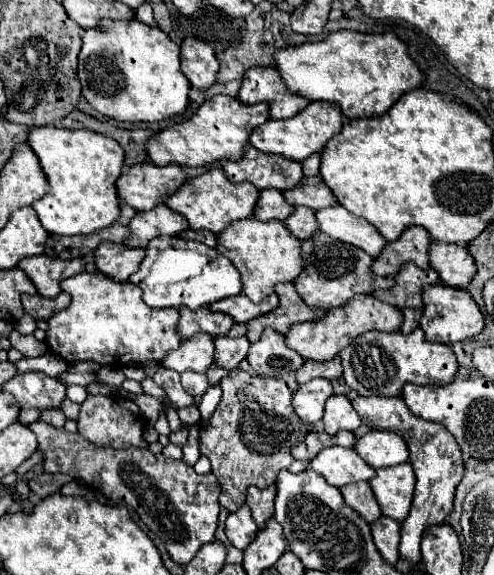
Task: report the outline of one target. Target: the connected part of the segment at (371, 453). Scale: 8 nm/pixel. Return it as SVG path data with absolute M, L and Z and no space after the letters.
M370 430L368 434L364 434L356 442L354 450L374 470L388 468L388 466L398 466L402 462L408 462L408 446L394 432Z

